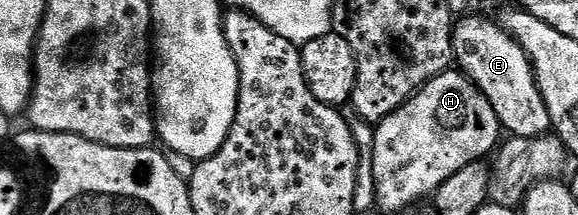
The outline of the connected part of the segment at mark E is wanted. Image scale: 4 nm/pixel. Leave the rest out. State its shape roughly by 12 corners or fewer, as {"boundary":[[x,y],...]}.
{"boundary":[[465,16],[453,62],[514,138],[550,133],[533,63],[504,25]]}

